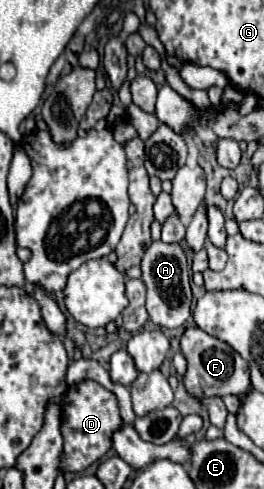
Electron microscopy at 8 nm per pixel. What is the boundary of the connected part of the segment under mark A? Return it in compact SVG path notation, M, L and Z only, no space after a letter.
M152 242L142 258L142 280L146 284L146 310L150 320L160 328L178 328L192 316L192 292L188 284L188 264L180 244Z

